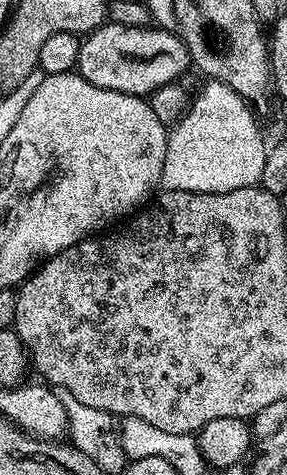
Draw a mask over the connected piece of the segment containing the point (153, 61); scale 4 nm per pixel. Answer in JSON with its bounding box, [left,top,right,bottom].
[76,21,190,97]

